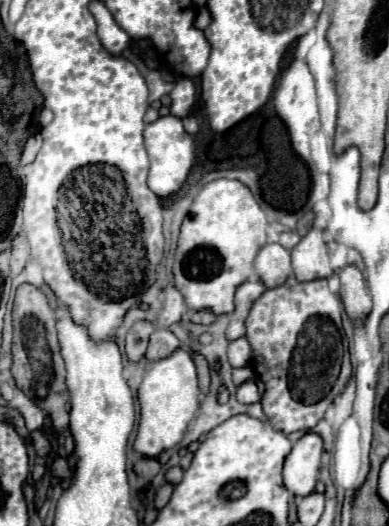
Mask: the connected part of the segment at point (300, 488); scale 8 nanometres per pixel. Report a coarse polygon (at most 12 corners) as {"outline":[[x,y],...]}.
{"outline":[[316,433],[298,439],[284,461],[284,487],[314,491],[322,455]]}

